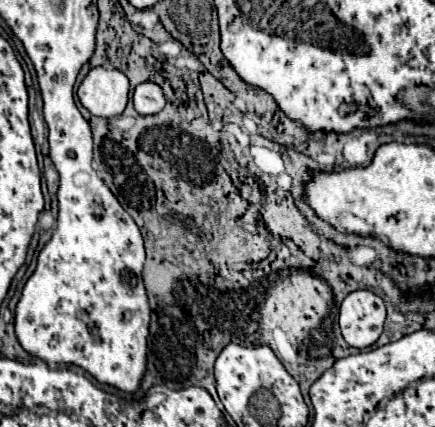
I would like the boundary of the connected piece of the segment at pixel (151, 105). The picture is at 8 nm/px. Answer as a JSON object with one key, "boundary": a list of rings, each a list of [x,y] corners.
{"boundary":[[[142,82],[142,84],[138,84],[136,90],[134,90],[132,100],[134,100],[134,108],[140,114],[156,114],[166,104],[164,90],[156,82]]]}

